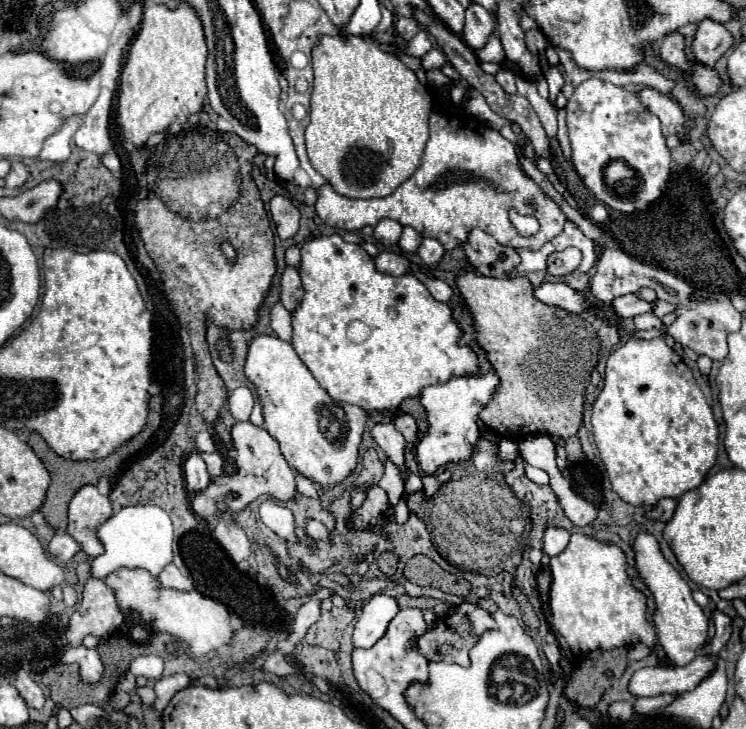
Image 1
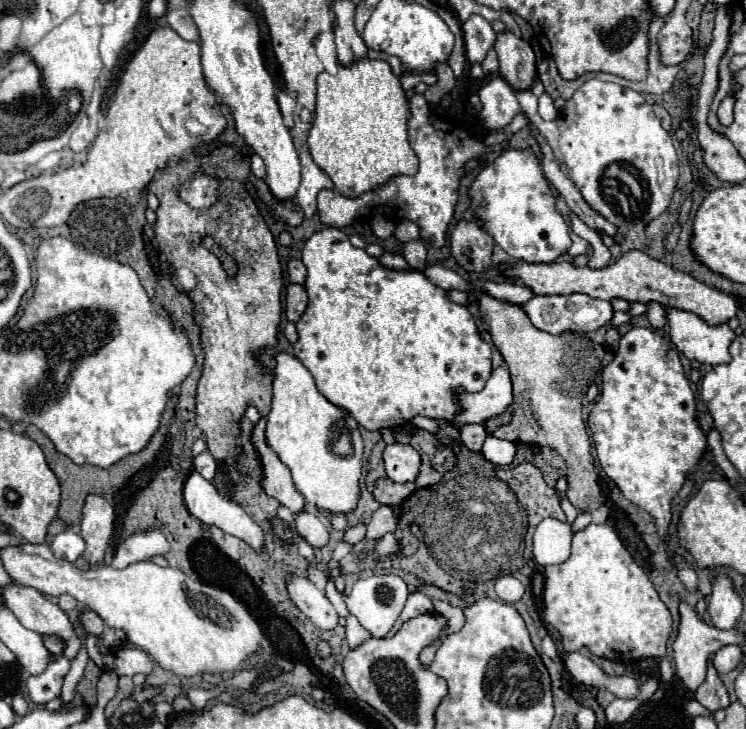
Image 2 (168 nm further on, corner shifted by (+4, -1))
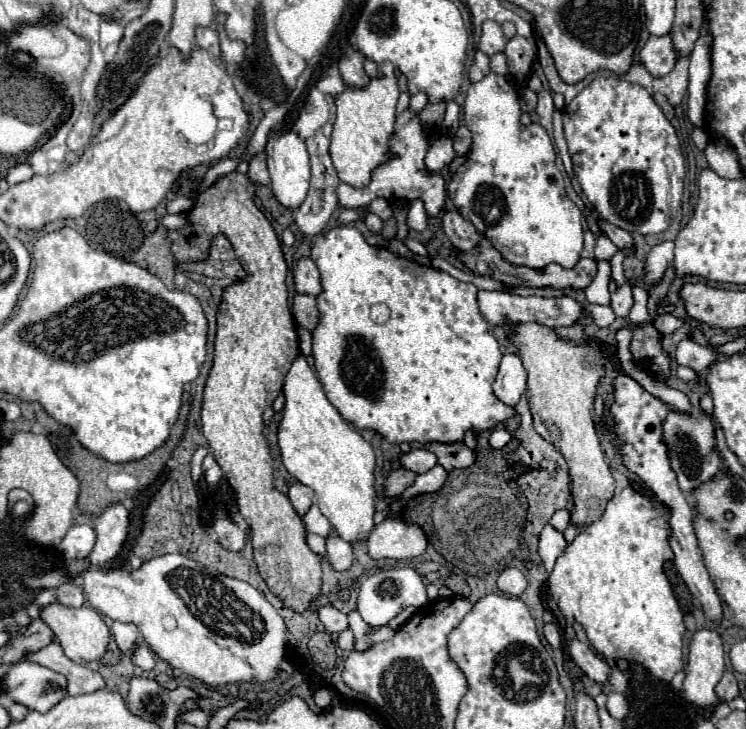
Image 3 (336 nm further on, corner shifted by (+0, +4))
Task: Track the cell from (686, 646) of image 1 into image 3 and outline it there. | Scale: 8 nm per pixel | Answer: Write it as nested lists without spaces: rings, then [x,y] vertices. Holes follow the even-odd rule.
[[[702,629],[694,633],[690,643],[688,667],[685,670],[682,697],[702,709],[716,707],[718,695],[714,687],[718,685],[726,671],[724,647],[716,631]]]

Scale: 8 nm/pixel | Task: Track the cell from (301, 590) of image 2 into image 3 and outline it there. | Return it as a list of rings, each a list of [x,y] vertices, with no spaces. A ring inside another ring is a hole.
[[[330,605],[324,607],[324,609],[320,609],[318,617],[324,623],[324,627],[326,627],[328,633],[340,633],[340,631],[348,629],[348,617],[344,613],[340,613],[338,609],[330,607]]]

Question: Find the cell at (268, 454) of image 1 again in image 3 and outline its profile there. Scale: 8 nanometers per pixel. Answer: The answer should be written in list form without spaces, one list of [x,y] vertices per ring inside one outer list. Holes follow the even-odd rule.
[[[294,483],[294,485],[290,485],[288,497],[290,497],[290,501],[292,501],[296,513],[298,513],[300,517],[304,517],[306,511],[310,509],[312,501],[314,501],[314,491],[312,491],[310,487],[302,485],[302,483]]]

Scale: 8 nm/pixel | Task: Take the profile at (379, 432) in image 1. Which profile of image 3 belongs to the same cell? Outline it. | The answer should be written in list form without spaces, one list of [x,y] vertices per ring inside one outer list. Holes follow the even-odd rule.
[[[412,449],[410,453],[400,457],[400,463],[414,473],[426,473],[436,465],[436,455],[426,449]]]

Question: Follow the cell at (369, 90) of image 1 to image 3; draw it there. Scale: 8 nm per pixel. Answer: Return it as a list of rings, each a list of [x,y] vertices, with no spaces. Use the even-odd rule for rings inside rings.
[[[382,63],[378,69],[384,73],[382,79],[370,79],[366,89],[346,87],[346,91],[342,91],[336,97],[336,121],[332,131],[330,155],[340,181],[352,187],[368,185],[370,173],[380,163],[390,159],[388,135],[392,133],[394,121],[396,121],[396,101],[398,101],[400,89],[396,85],[392,63]]]

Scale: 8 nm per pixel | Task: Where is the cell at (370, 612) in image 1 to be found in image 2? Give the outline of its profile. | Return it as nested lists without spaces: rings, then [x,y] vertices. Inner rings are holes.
[[[376,574],[356,582],[352,592],[346,596],[346,604],[348,604],[348,610],[358,618],[358,622],[372,634],[372,638],[384,638],[394,626],[394,622],[398,620],[406,604],[406,598],[408,598],[408,588],[400,576]]]

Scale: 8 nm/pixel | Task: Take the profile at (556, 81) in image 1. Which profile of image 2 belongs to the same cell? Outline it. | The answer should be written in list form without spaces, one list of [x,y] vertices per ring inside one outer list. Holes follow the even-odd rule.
[[[542,94],[540,96],[540,104],[538,104],[538,112],[544,120],[554,120],[558,116],[558,110],[554,106],[554,100],[550,98],[550,94]]]

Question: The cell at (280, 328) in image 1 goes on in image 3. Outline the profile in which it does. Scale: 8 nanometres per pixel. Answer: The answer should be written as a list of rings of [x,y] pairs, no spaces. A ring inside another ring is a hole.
[[[298,329],[298,337],[300,337],[300,351],[302,355],[312,355],[312,335],[310,331],[304,331],[304,329]]]

